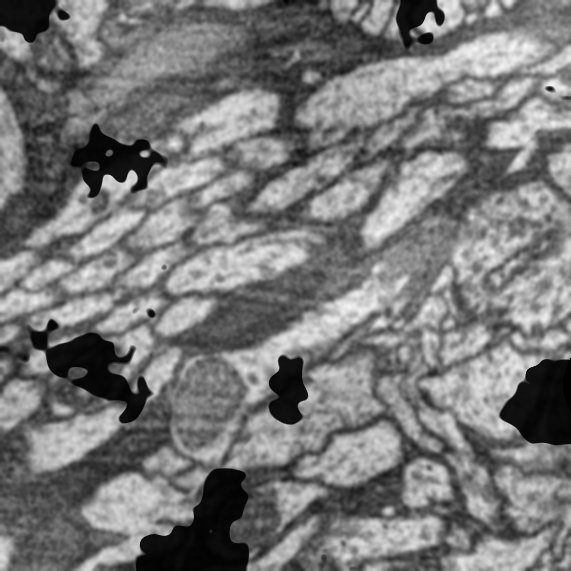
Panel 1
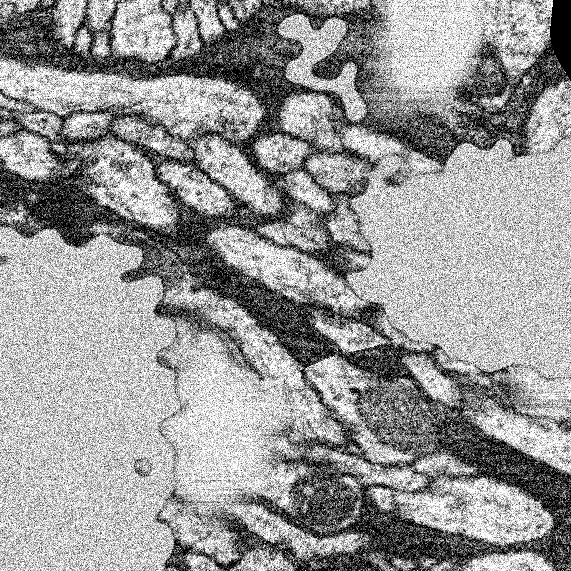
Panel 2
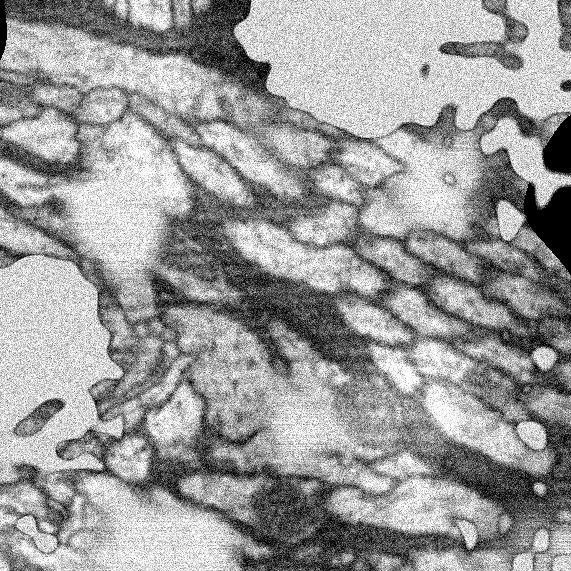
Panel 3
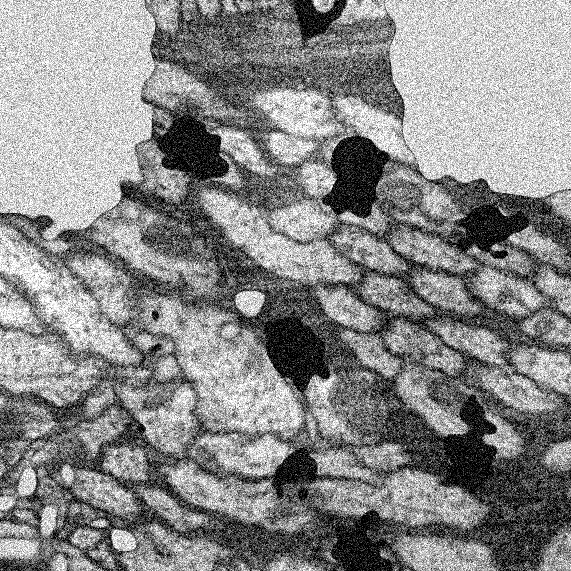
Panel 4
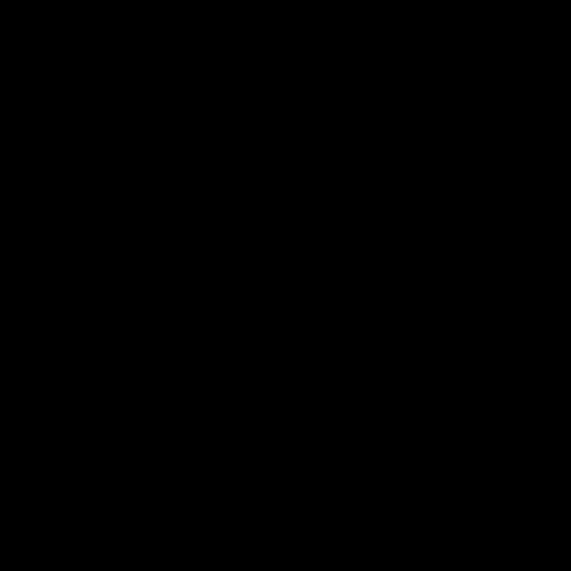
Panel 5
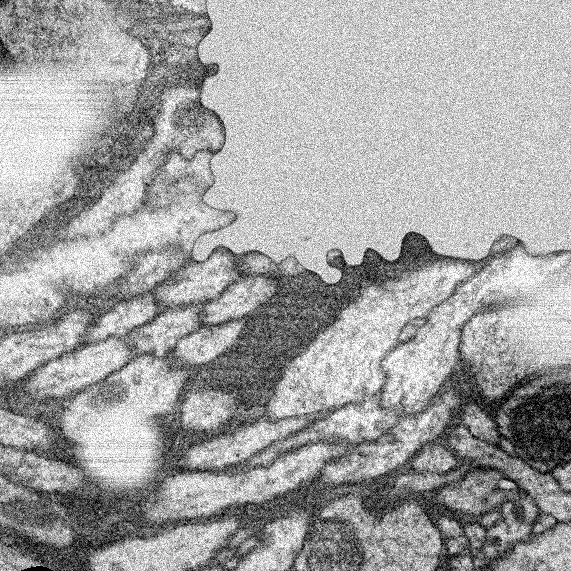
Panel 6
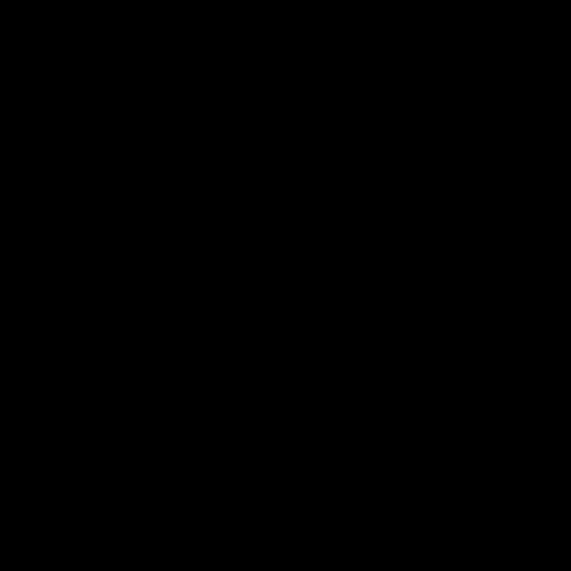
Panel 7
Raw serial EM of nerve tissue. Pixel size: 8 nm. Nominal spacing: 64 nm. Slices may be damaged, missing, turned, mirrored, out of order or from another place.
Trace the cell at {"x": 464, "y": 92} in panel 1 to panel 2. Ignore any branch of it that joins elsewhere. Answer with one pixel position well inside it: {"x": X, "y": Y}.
{"x": 83, "y": 126}

